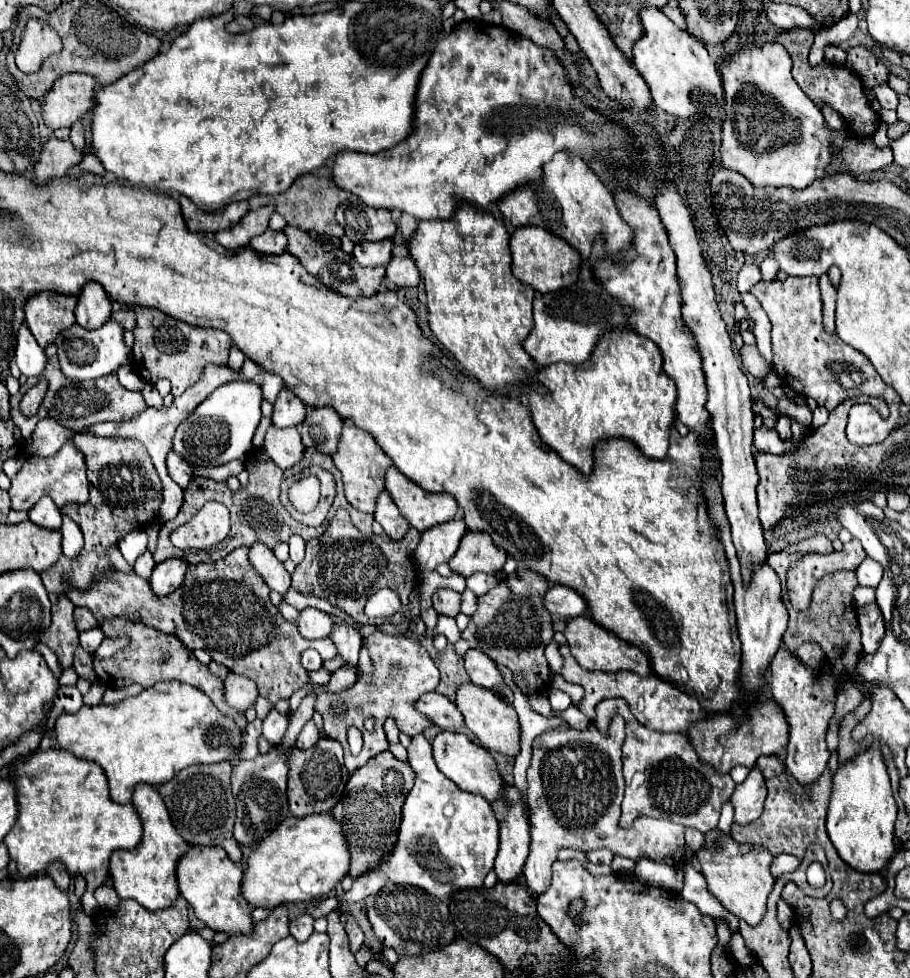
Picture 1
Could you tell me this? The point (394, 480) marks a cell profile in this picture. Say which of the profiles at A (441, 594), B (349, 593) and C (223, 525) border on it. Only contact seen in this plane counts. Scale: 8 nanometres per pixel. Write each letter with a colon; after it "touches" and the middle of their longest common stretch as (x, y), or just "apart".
A: apart
B: touches (416, 529)
C: apart

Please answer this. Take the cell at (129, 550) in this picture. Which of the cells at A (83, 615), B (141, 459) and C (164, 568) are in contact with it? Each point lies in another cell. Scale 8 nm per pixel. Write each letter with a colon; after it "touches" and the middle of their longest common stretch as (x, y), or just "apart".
A: apart
B: touches (129, 532)
C: apart

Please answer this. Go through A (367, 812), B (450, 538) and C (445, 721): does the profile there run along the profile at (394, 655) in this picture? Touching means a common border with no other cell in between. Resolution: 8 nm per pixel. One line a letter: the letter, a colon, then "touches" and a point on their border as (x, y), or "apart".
A: touches (367, 761)
B: apart
C: touches (418, 710)

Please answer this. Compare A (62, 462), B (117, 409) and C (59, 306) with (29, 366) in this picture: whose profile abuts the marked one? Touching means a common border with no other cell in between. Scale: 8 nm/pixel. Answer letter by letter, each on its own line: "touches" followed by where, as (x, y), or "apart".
A: apart
B: touches (44, 367)
C: touches (33, 335)

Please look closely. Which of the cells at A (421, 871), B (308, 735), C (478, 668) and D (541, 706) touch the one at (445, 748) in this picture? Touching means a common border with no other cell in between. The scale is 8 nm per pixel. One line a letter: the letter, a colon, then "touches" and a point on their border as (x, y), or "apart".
A: touches (453, 780)
B: apart
C: apart
D: apart

